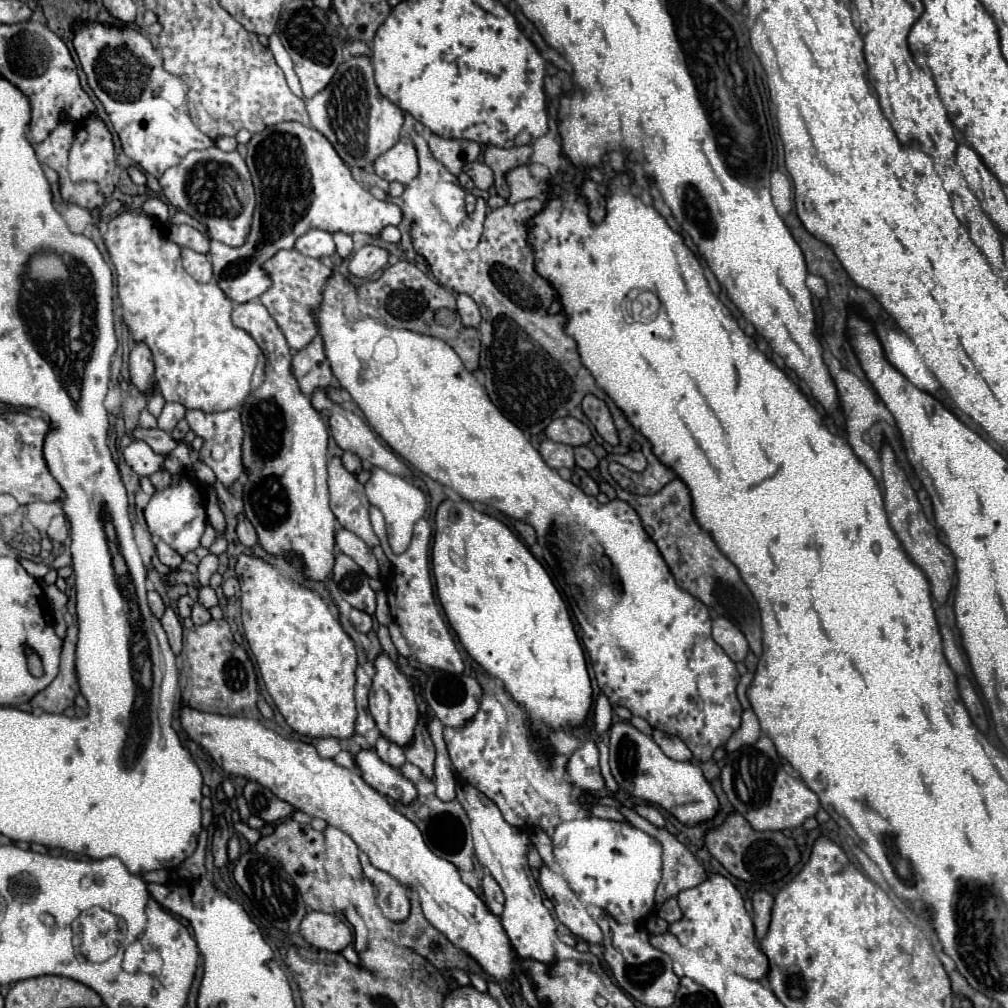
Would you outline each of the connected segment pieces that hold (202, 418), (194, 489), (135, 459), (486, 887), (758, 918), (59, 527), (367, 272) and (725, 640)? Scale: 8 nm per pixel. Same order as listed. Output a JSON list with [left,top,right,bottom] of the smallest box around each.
[[185,409,243,485],[145,477,205,555],[123,441,165,477],[483,873,503,903],[751,891,773,939],[47,515,69,543],[349,245,389,277],[713,617,749,661]]

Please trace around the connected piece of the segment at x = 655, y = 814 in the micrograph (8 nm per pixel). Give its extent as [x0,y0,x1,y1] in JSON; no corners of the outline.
[635,803,665,827]

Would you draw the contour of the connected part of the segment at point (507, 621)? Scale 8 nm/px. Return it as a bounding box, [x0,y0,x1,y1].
[431,499,593,731]

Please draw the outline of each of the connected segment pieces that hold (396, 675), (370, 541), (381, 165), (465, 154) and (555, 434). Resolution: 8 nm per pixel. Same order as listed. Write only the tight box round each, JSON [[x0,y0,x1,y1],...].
[[369,653,419,747],[329,457,379,547],[373,137,417,185],[429,135,481,175],[545,417,591,447]]

